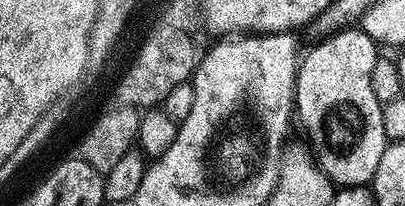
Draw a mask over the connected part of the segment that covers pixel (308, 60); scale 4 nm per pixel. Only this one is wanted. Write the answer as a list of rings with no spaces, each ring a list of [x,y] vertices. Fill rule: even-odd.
[[[360,29],[336,31],[318,41],[308,55],[306,52],[300,58],[293,111],[307,134],[315,166],[332,184],[361,187],[375,178],[381,153],[389,142],[381,121],[383,104],[377,101],[369,82],[377,58],[377,44]]]

